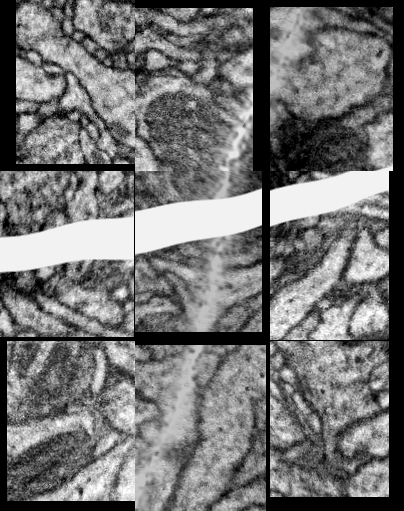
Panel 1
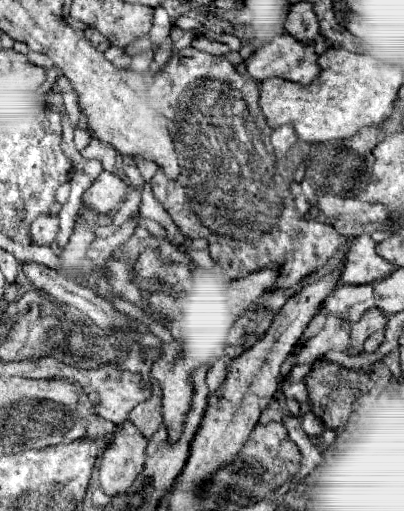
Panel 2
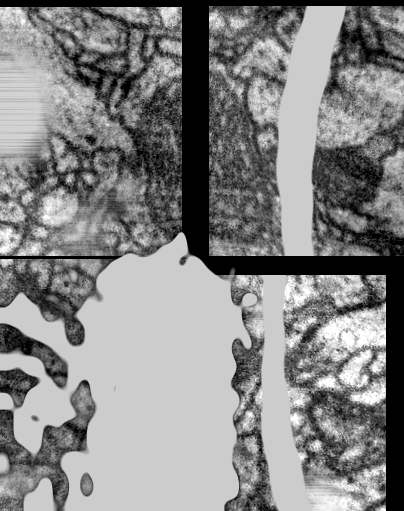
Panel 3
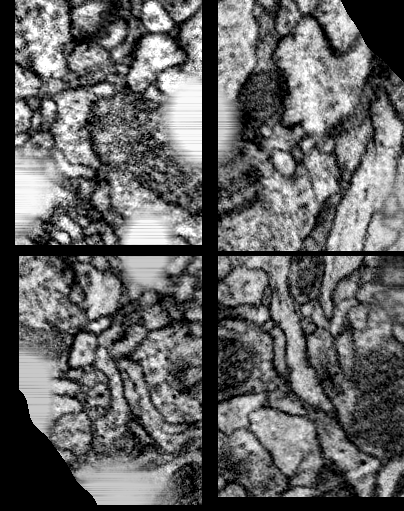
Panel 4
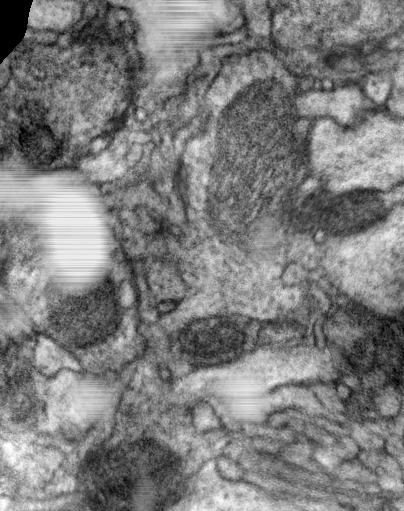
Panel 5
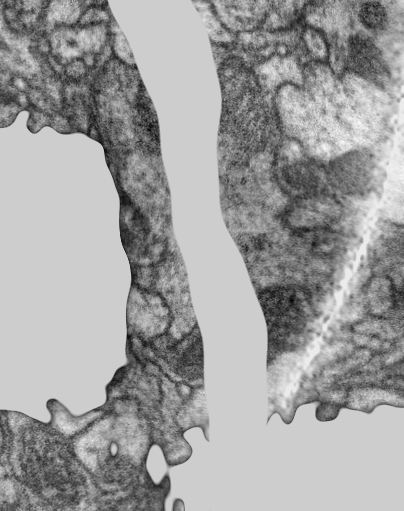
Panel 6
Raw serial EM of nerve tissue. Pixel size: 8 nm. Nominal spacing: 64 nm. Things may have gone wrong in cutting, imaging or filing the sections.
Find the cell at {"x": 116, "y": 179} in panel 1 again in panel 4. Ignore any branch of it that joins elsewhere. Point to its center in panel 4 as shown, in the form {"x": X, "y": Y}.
{"x": 104, "y": 294}

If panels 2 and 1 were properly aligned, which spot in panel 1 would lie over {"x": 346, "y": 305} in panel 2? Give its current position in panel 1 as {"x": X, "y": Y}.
{"x": 339, "y": 303}

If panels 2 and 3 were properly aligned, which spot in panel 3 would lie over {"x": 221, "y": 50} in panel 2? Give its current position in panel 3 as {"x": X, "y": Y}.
{"x": 214, "y": 50}

